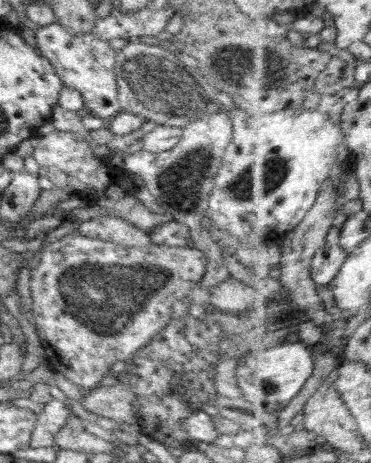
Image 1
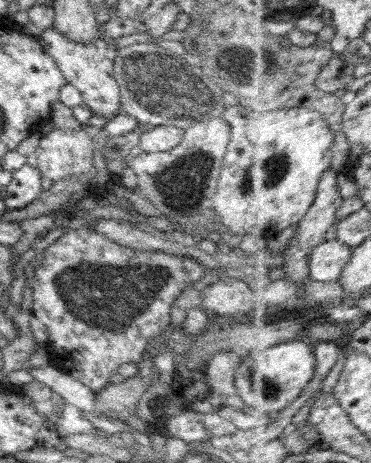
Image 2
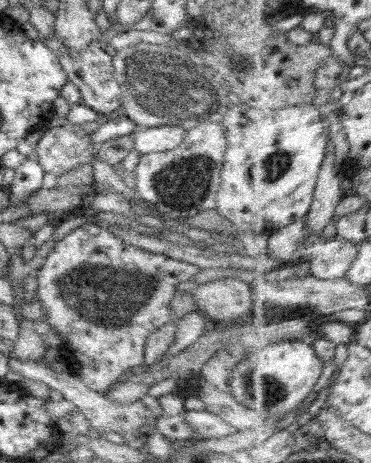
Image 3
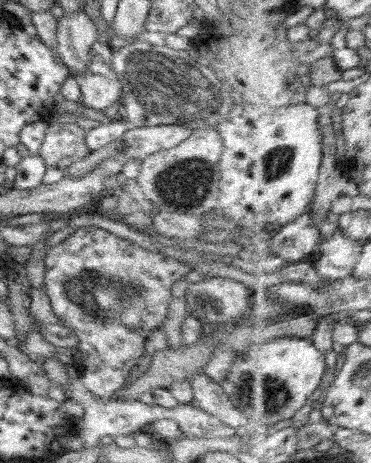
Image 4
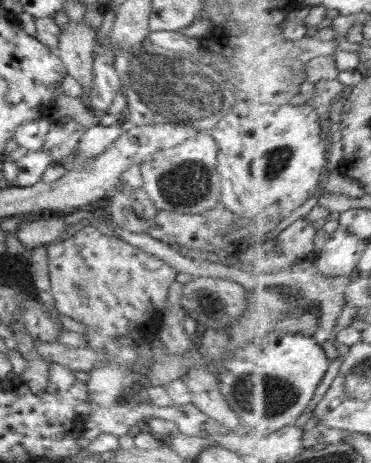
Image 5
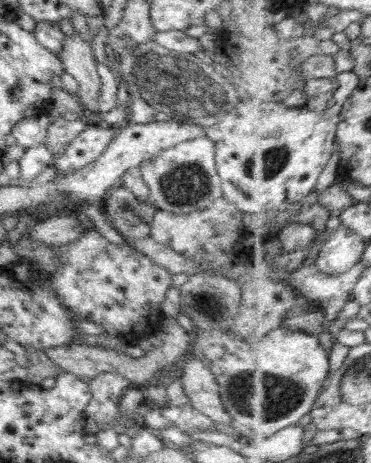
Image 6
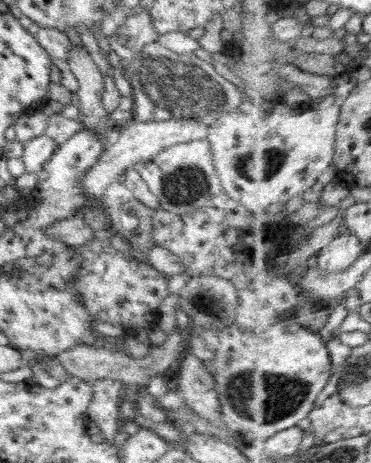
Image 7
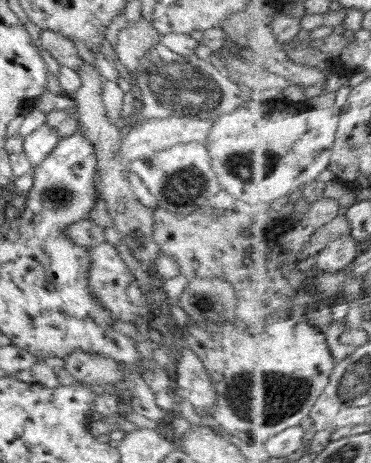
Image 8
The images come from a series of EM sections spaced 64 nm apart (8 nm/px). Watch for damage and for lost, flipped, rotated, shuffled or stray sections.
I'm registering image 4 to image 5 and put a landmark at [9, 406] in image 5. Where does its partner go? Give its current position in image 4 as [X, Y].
[9, 406]

